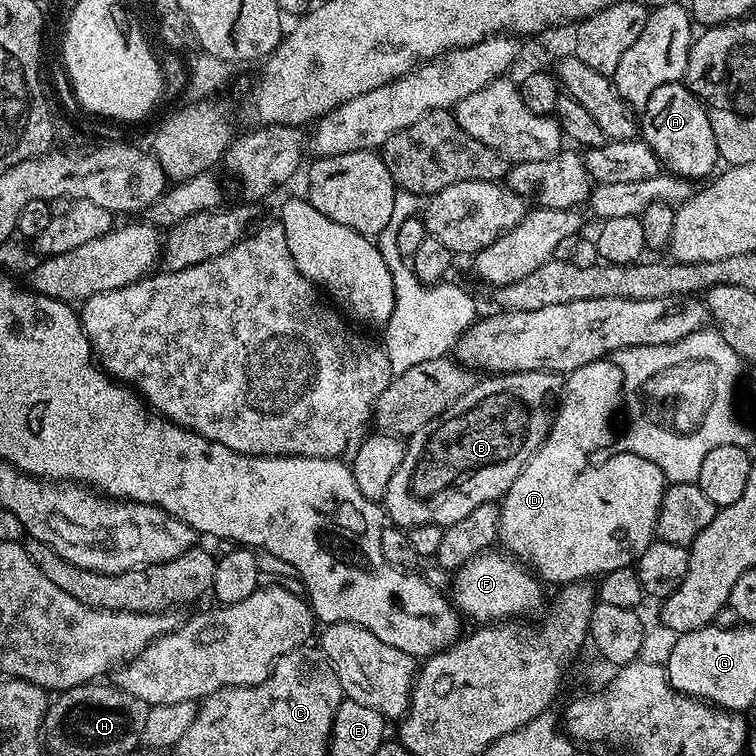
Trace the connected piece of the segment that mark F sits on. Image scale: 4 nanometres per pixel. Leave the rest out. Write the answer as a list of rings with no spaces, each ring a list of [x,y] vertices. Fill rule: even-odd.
[[[489,550],[479,552],[470,562],[466,562],[462,567],[455,569],[452,580],[452,592],[450,599],[456,606],[461,617],[477,620],[475,623],[480,626],[487,626],[493,622],[508,622],[513,618],[524,618],[527,612],[532,612],[540,604],[541,581],[535,575],[530,574],[529,569],[521,564],[515,556],[507,551]]]

